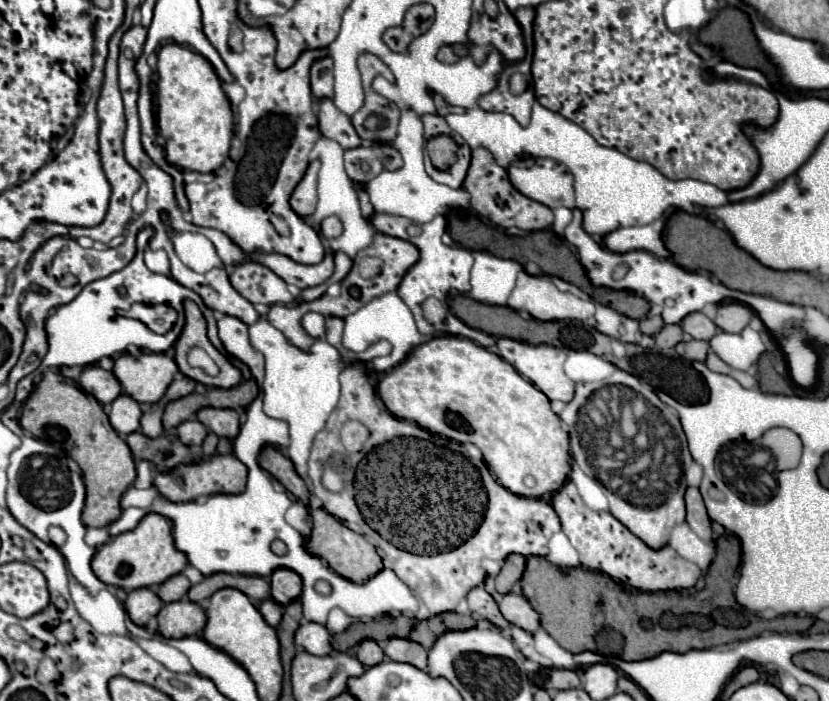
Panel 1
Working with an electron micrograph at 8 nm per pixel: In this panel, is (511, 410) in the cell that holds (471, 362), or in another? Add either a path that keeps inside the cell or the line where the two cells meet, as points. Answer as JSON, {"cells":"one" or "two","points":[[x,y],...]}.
{"cells":"one","points":[[487,389]]}

